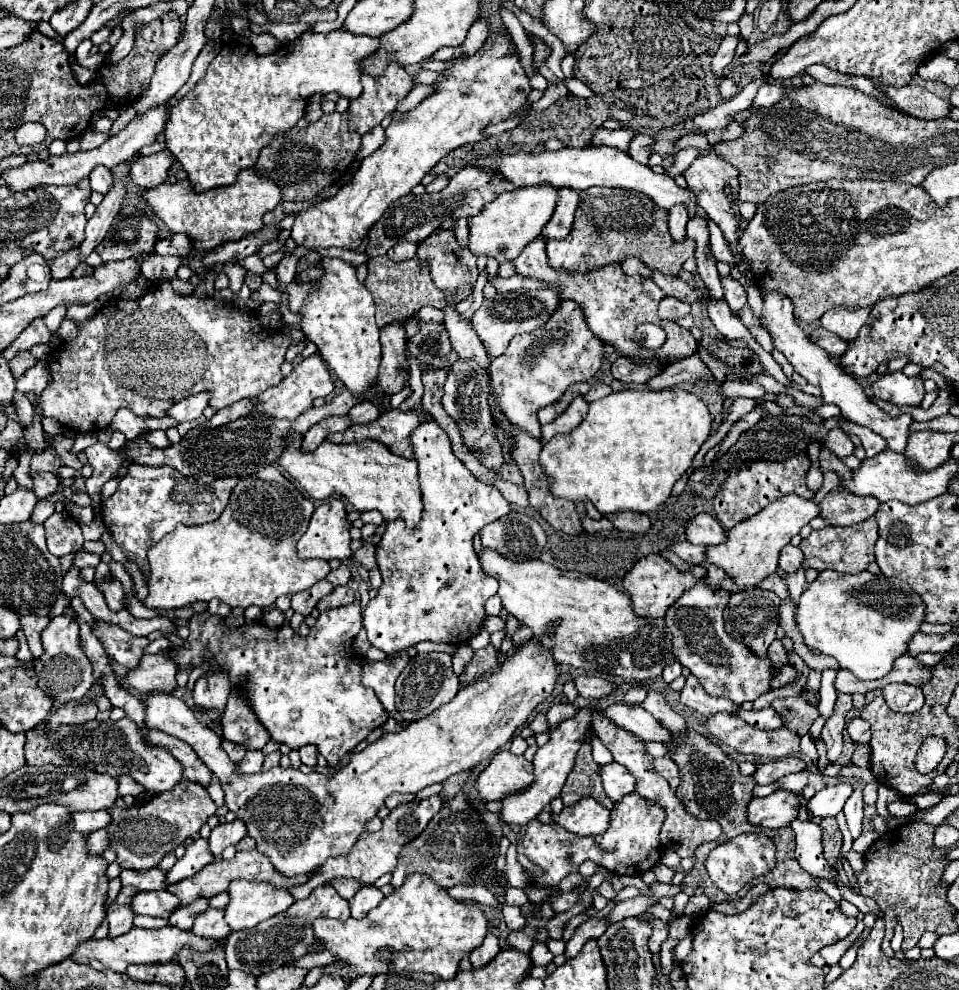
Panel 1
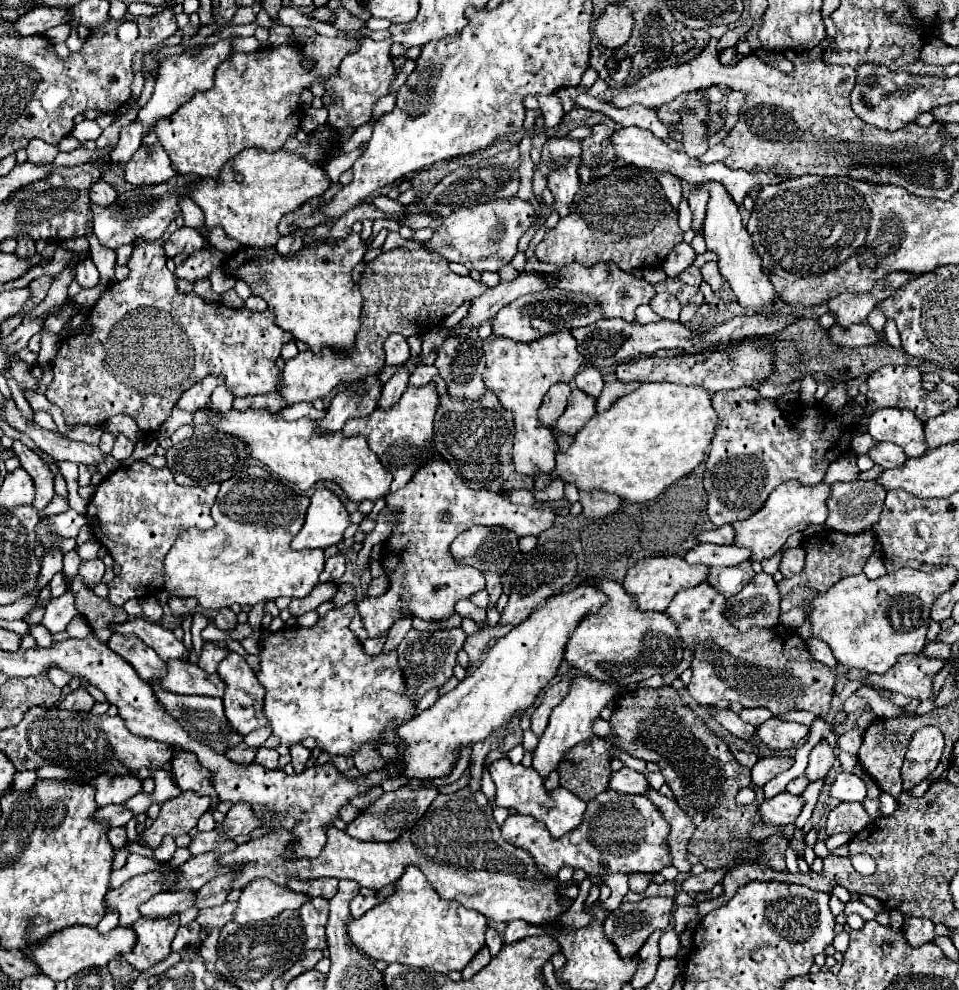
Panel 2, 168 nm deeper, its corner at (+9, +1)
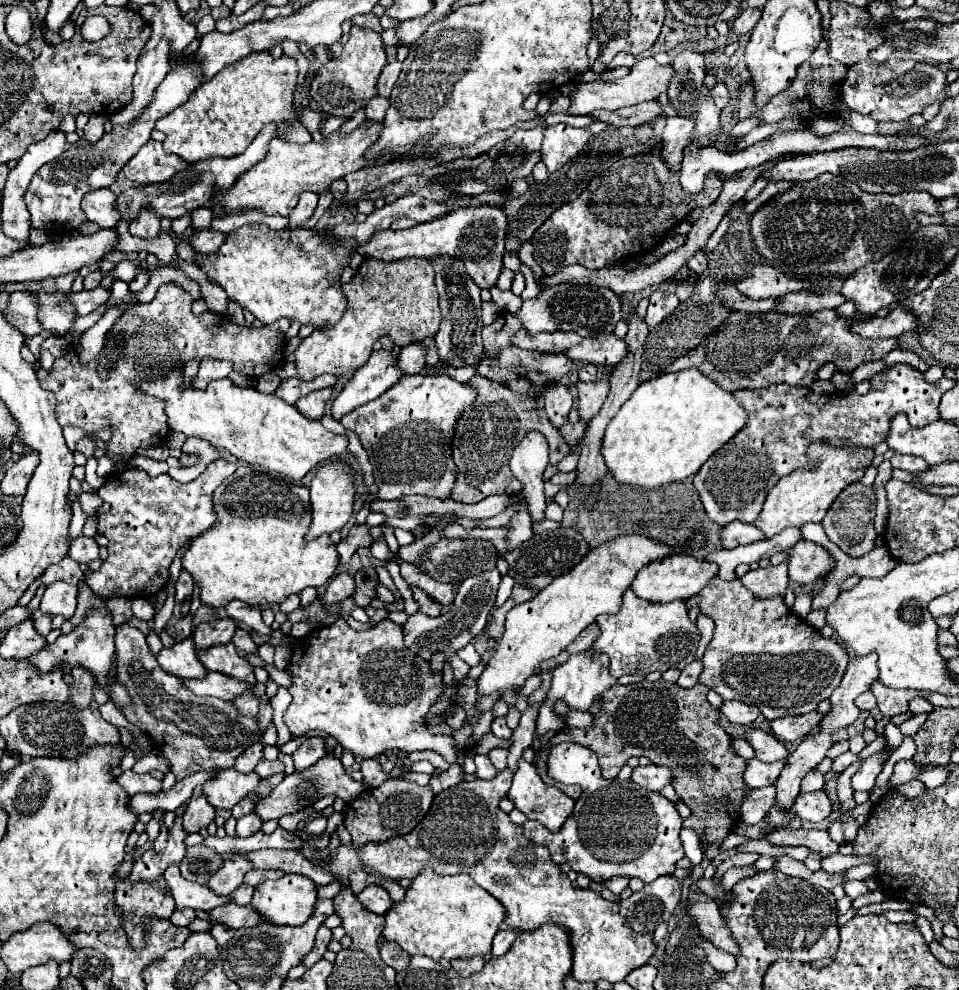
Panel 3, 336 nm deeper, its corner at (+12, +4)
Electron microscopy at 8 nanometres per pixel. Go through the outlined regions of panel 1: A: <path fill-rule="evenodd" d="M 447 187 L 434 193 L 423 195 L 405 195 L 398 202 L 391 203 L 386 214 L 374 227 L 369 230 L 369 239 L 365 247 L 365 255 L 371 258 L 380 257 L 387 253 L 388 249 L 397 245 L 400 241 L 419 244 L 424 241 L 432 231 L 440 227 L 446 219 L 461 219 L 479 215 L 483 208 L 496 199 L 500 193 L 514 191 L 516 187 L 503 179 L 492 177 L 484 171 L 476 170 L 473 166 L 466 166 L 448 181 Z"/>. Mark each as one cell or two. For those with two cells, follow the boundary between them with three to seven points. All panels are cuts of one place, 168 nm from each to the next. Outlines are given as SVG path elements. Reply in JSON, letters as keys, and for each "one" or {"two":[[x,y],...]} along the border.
{"A":"one"}

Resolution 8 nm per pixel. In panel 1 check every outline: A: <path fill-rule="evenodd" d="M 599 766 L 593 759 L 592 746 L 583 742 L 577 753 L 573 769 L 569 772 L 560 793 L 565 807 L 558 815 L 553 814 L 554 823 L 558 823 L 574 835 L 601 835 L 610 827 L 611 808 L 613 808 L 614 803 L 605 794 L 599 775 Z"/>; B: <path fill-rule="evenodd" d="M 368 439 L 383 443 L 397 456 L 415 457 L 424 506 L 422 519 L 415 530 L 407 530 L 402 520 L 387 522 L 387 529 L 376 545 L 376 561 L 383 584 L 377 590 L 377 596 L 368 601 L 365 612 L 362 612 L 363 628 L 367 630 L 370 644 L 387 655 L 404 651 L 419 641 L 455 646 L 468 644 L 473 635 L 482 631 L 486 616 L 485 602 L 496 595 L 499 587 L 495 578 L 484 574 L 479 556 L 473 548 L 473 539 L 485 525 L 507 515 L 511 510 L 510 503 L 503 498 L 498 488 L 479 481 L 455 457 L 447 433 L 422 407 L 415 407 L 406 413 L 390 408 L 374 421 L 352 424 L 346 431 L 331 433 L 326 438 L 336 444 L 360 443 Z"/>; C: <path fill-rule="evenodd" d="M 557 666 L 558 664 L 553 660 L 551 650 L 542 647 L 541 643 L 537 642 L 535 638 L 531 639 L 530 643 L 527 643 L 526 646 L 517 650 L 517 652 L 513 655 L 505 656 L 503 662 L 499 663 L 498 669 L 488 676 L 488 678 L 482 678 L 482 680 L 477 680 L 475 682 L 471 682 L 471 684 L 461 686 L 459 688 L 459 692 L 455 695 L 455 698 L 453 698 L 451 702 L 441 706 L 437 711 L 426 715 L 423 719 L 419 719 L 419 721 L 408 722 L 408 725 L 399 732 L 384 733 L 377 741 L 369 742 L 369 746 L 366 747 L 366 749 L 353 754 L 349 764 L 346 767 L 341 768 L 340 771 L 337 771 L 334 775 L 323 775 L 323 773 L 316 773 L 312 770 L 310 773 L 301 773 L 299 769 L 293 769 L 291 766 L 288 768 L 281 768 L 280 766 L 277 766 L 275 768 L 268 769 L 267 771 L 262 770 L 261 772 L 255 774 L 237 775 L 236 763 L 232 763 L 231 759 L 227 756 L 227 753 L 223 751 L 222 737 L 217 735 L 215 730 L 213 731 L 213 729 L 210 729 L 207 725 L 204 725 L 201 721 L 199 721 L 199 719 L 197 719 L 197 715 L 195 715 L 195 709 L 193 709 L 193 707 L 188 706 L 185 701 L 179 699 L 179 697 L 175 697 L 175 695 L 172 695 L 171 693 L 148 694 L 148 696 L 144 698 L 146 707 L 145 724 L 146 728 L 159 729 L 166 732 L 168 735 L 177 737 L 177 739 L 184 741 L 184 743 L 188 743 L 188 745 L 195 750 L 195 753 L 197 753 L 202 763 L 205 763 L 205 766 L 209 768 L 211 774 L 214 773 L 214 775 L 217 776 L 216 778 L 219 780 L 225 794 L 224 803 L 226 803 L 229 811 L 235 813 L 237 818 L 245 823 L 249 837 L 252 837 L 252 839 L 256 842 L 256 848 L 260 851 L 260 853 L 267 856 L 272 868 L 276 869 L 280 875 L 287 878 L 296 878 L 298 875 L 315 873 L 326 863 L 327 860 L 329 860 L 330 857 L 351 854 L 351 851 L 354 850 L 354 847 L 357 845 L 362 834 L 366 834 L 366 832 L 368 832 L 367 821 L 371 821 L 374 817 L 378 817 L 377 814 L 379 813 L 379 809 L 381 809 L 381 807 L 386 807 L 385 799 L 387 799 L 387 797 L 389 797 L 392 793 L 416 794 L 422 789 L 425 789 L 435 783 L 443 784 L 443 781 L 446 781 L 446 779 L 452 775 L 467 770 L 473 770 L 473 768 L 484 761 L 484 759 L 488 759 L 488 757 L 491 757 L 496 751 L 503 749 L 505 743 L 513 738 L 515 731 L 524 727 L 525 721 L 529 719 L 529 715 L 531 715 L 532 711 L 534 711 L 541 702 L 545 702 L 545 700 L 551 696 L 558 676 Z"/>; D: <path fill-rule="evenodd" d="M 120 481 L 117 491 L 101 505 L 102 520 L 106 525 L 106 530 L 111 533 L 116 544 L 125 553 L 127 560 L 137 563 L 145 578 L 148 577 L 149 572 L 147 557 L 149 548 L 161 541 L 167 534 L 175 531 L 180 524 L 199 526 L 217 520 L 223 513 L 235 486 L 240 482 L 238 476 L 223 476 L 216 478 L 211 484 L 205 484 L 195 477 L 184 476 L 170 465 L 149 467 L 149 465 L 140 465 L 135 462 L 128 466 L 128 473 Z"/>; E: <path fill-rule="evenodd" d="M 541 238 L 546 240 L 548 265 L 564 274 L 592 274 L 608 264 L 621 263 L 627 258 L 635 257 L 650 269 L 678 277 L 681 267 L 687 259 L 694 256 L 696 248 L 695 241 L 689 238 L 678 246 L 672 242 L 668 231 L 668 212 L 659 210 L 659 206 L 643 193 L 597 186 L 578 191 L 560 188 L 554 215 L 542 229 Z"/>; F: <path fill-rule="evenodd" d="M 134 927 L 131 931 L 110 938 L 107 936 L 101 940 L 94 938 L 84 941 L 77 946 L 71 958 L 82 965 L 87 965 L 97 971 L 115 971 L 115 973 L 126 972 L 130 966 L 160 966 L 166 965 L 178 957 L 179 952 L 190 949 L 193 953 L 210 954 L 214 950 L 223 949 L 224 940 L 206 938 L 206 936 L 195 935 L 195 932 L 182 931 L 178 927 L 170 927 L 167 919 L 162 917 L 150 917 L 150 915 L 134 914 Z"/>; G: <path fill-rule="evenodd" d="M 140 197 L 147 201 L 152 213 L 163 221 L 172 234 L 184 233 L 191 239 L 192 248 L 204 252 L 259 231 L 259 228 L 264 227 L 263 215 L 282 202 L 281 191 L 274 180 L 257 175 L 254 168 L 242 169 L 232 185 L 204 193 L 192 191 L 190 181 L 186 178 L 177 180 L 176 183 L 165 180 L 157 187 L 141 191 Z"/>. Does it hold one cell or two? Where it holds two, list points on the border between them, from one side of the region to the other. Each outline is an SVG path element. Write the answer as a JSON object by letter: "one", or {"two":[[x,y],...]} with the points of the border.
{"A":{"two":[[565,806],[574,805],[581,798],[592,797],[610,810]]},"B":{"two":[[412,411],[421,419],[409,436],[414,456]]},"C":"one","D":"one","E":{"two":[[577,191],[578,200],[570,230],[560,240],[546,240]]},"F":{"two":[[168,925],[158,928],[134,927]]},"G":"one"}

